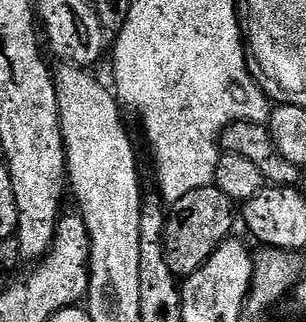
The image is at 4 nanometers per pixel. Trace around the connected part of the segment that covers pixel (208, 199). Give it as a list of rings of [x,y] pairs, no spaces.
[[[216,185],[195,189],[195,193],[187,193],[187,197],[172,204],[167,211],[163,236],[171,273],[178,277],[195,274],[217,252],[217,248],[234,234],[233,215],[235,219],[234,200],[229,199],[227,193],[220,191]]]

